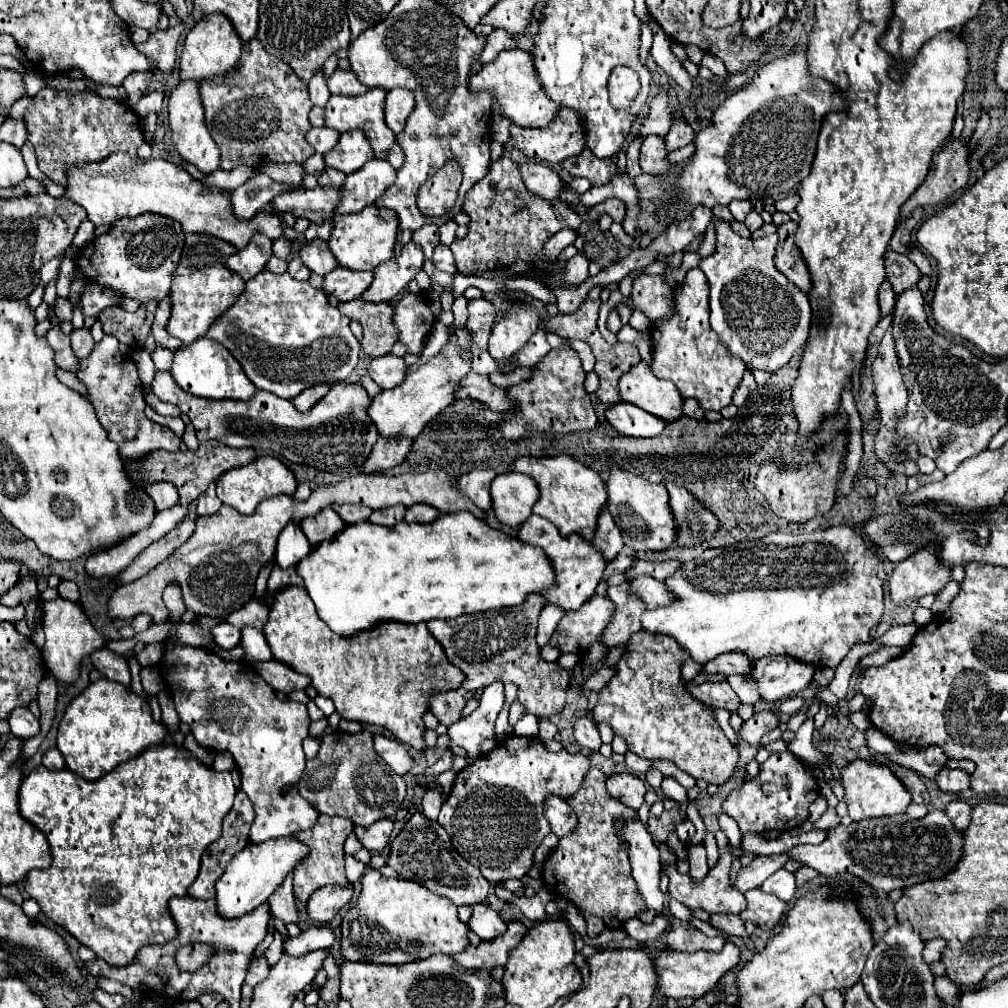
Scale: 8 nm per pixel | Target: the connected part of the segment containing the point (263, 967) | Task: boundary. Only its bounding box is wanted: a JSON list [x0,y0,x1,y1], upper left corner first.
[245,956,269,986]

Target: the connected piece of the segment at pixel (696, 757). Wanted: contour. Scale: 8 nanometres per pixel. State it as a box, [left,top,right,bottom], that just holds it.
[593,630,739,786]

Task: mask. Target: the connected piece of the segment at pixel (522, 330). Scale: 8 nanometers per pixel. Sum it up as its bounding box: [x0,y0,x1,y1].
[489,304,539,374]

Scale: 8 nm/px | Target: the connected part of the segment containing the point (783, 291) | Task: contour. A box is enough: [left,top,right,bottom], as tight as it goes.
[699,222,811,372]

